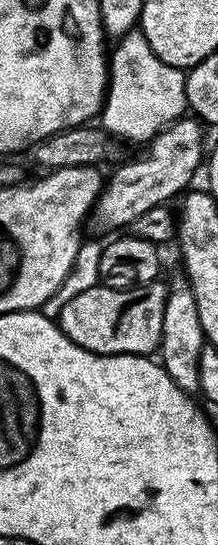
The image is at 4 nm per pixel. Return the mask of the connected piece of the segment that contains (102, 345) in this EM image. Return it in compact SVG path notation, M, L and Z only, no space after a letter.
M152 282L133 288L109 288L96 286L91 289L80 287L76 296L63 304L57 315L59 329L74 344L99 356L151 356L158 353L161 342L161 321L165 318L165 302L169 288L166 283Z

